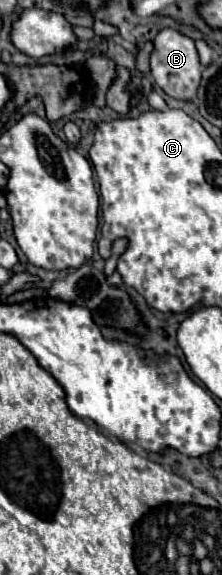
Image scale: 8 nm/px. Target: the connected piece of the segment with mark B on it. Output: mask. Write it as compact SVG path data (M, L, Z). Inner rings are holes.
M163 29L153 39L153 45L155 45L155 49L151 53L151 75L153 75L155 83L169 97L191 103L197 95L197 87L201 81L201 61L199 61L195 41L191 37L179 33L177 29Z

